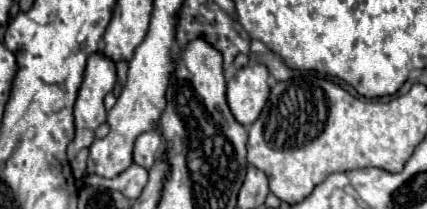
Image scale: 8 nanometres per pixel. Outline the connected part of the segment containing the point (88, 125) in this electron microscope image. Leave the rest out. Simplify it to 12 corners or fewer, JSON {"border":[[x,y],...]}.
{"border":[[88,56],[74,104],[76,136],[68,160],[94,142],[106,122],[104,96],[116,86],[116,64]]}

